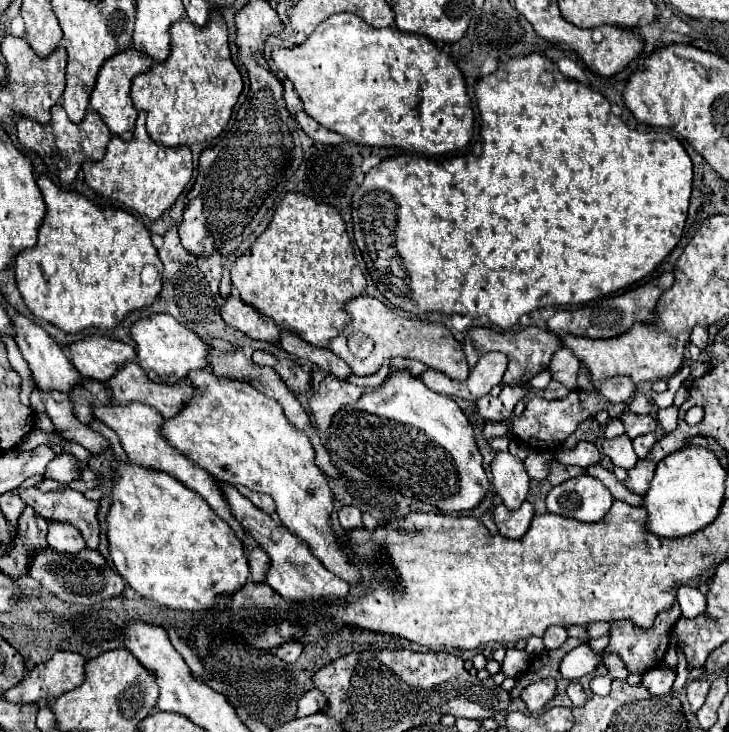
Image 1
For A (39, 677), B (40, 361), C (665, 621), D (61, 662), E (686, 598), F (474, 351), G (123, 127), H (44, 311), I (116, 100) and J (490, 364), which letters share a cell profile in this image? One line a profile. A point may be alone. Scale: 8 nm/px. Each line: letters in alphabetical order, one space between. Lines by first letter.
A D
B
C
E
F
G I
H
J

